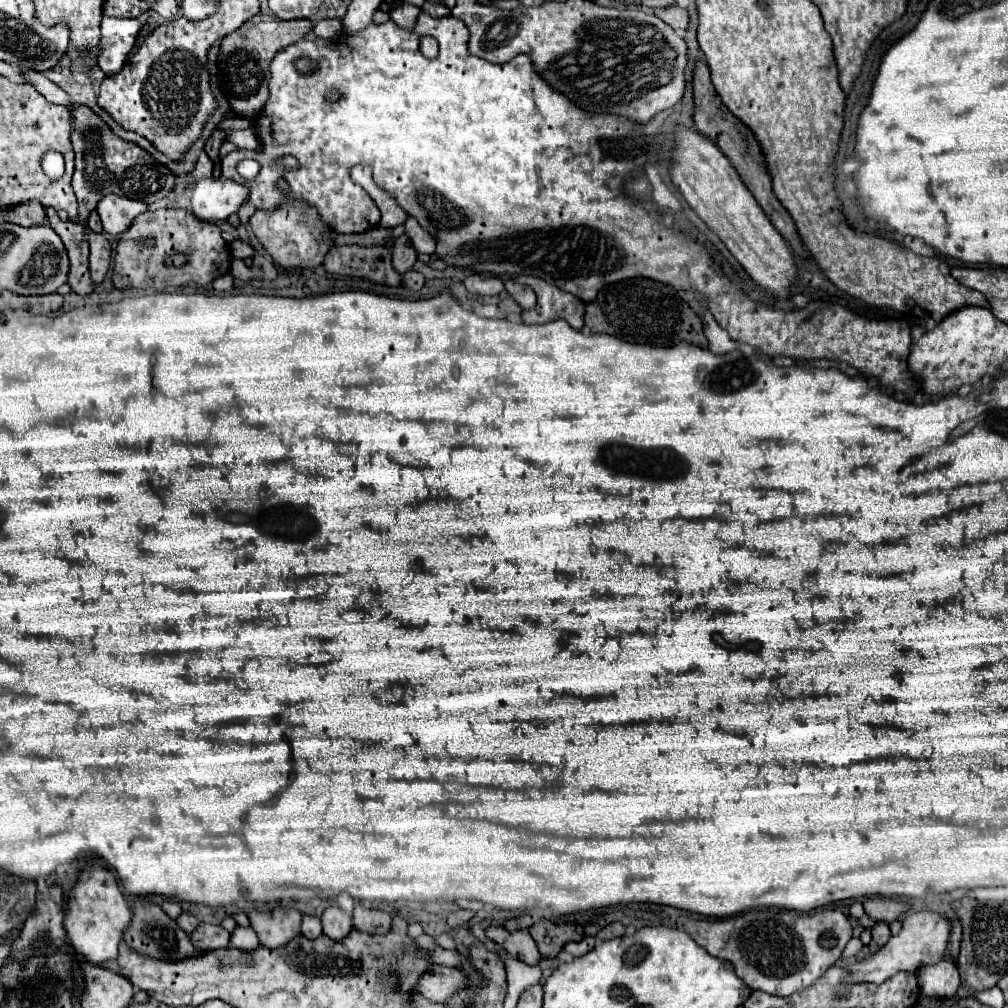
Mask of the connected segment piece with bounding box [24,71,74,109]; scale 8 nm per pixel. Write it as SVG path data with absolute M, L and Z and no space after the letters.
M24 71L26 79L36 87L36 91L40 91L46 101L50 103L56 103L56 105L64 105L68 109L74 109L74 101L70 99L70 95L66 95L58 85L54 85L52 81L48 81L42 73L36 73L36 71Z

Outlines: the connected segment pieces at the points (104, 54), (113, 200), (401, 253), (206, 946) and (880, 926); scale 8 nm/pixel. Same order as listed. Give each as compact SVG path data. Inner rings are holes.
M104 17L102 19L102 51L98 55L98 67L112 75L116 73L124 61L128 51L132 49L142 23L138 19L118 19L118 17Z
M104 195L98 203L98 215L102 219L106 233L120 235L130 227L136 215L146 211L146 207L148 205L142 201L132 201L132 199L116 197L116 195Z
M402 235L394 241L394 247L392 247L392 261L394 261L394 269L398 273L406 273L412 269L412 265L416 263L416 249L414 245L410 243L408 235Z
M200 923L192 933L190 941L194 947L200 951L210 951L210 949L222 949L228 947L230 943L230 933L222 925L206 925Z
M878 921L874 927L872 927L872 941L870 941L870 953L878 951L882 945L886 945L886 941L890 939L890 929L888 929L888 923L884 921Z

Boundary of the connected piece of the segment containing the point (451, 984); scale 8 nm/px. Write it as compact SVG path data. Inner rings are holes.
M432 965L418 979L416 991L422 993L432 1003L444 1003L452 993L462 989L462 985L464 985L462 971L446 965Z

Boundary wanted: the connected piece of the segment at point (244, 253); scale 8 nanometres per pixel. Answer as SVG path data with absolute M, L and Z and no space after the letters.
M234 241L234 243L230 243L230 249L232 249L232 255L234 257L238 257L238 259L246 259L246 257L254 257L254 249L252 249L252 245L250 243L246 243L246 241Z

